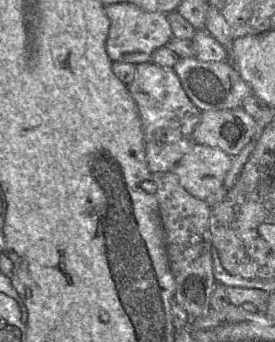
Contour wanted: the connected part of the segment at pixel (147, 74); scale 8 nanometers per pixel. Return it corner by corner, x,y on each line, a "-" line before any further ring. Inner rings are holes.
153,62
136,65
134,79
127,89
138,107
150,172
171,171
194,144
192,134
202,111
188,98
173,68

